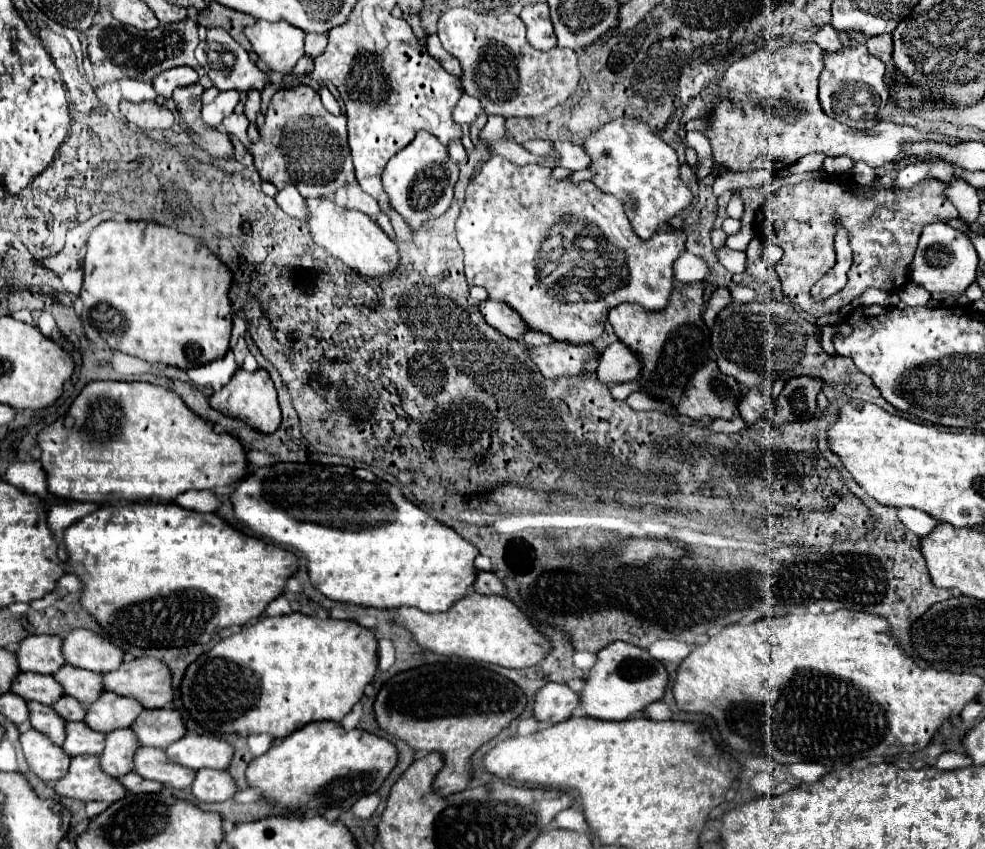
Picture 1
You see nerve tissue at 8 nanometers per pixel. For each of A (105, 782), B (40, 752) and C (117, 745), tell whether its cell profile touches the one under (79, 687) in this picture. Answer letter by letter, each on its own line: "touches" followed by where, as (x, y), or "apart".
A: apart
B: apart
C: apart

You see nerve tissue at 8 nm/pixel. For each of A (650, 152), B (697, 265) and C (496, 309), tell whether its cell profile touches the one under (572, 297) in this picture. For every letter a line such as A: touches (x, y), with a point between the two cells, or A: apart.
A: touches (624, 211)
B: touches (674, 262)
C: touches (514, 310)

